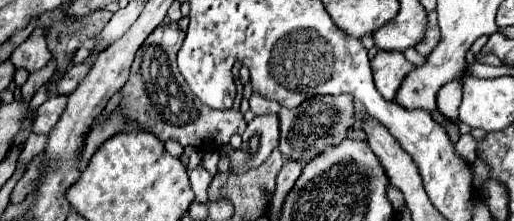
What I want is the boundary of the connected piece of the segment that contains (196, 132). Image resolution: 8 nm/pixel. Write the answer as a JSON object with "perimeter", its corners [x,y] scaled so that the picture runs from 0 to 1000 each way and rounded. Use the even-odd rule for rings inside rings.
{"perimeter":[[[321,86],[278,186],[278,204],[270,213],[263,276],[255,294],[255,348],[235,403],[235,421],[239,421],[235,493],[251,502],[251,520],[259,520],[259,538],[274,566],[274,584],[294,593],[313,638],[340,629],[356,665],[411,674],[418,656],[418,674],[430,674],[434,656],[446,647],[446,629],[457,602],[469,611],[481,566],[465,502],[465,466],[473,439],[473,376],[465,357],[469,285],[457,285],[457,303],[453,303],[453,339],[457,339],[457,376],[461,376],[461,439],[457,439],[453,484],[434,493],[434,502],[411,493],[399,466],[391,466],[383,448],[383,430],[375,430],[375,412],[368,412],[368,385],[360,376],[356,339],[344,312],[344,231],[352,213],[356,176],[360,176],[360,149],[344,122],[344,104]]]}

